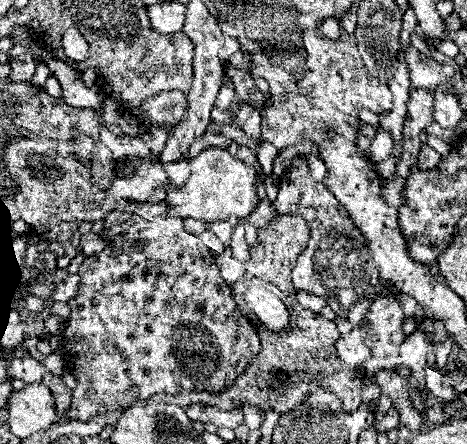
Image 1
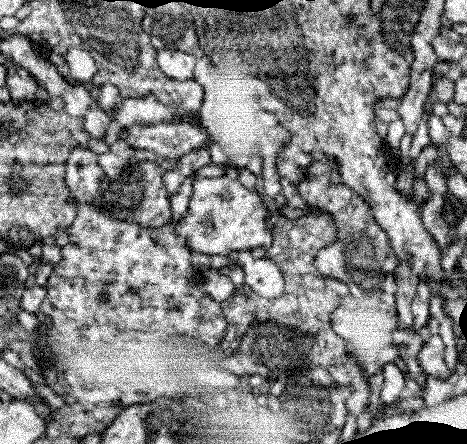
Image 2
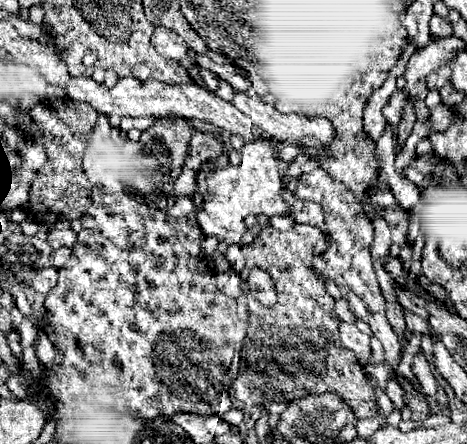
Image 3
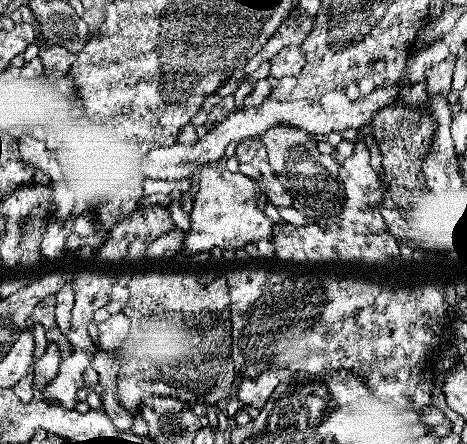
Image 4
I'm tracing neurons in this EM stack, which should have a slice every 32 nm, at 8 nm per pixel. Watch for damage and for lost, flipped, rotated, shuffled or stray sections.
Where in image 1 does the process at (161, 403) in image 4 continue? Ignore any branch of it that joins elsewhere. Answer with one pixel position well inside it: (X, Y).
(318, 439)

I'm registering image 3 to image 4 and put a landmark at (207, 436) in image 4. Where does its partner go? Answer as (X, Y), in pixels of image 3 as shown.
(269, 435)

